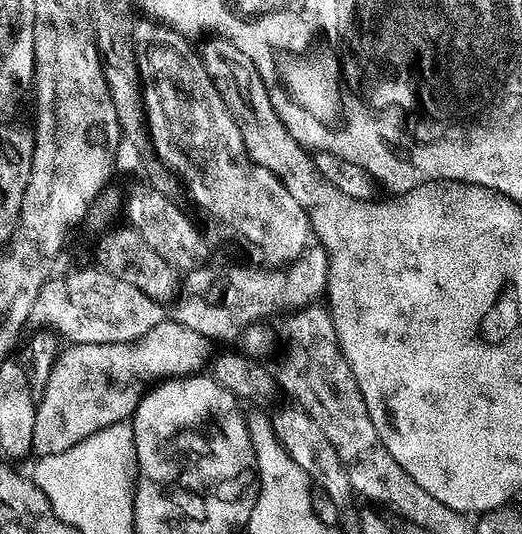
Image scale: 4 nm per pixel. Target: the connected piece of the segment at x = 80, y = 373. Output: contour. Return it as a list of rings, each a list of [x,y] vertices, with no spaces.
[[[167,319],[135,341],[65,346],[56,356],[35,404],[31,452],[38,457],[59,454],[97,430],[129,420],[144,384],[199,372],[211,356],[210,345],[209,338]]]

